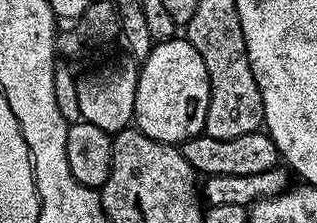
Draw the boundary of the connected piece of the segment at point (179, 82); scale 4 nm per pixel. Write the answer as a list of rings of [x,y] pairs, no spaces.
[[[180,35],[170,41],[155,42],[150,55],[139,66],[139,70],[138,91],[134,95],[132,112],[135,128],[150,139],[177,147],[192,137],[201,136],[204,133],[206,111],[210,107],[210,79],[206,71],[206,63],[202,63],[202,55],[198,55],[196,48]]]

